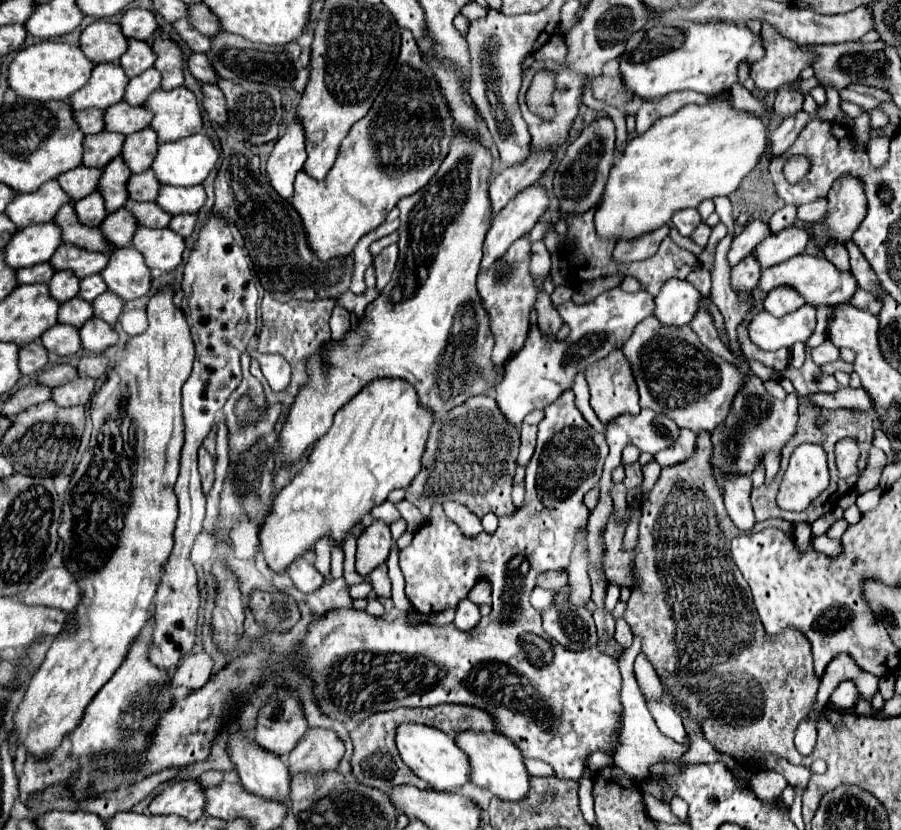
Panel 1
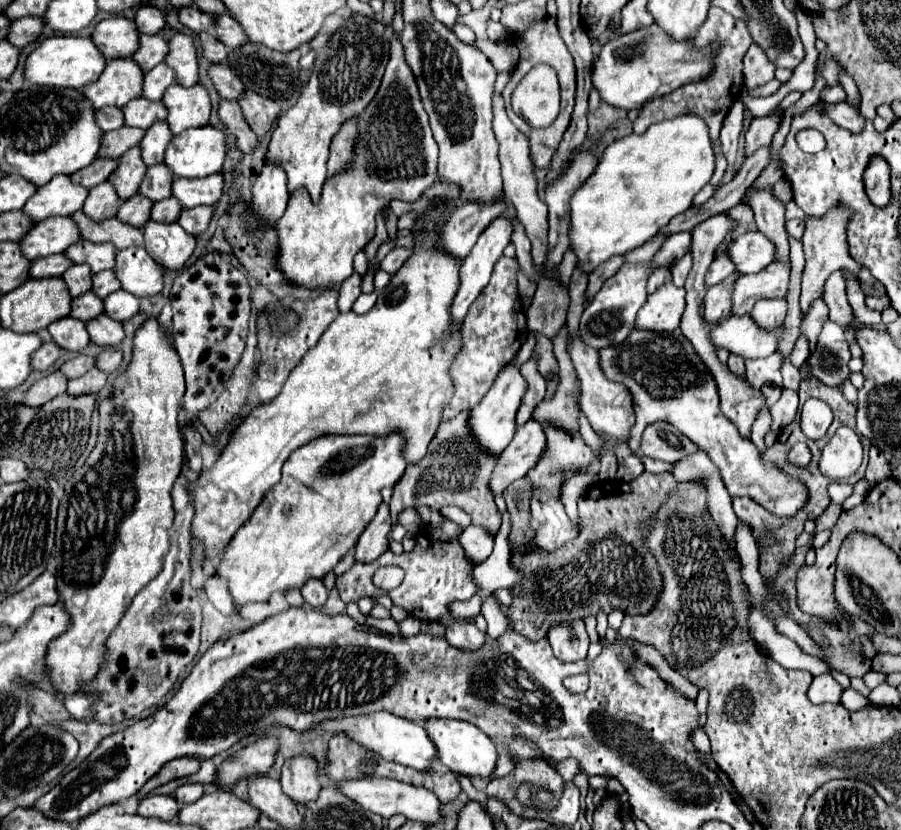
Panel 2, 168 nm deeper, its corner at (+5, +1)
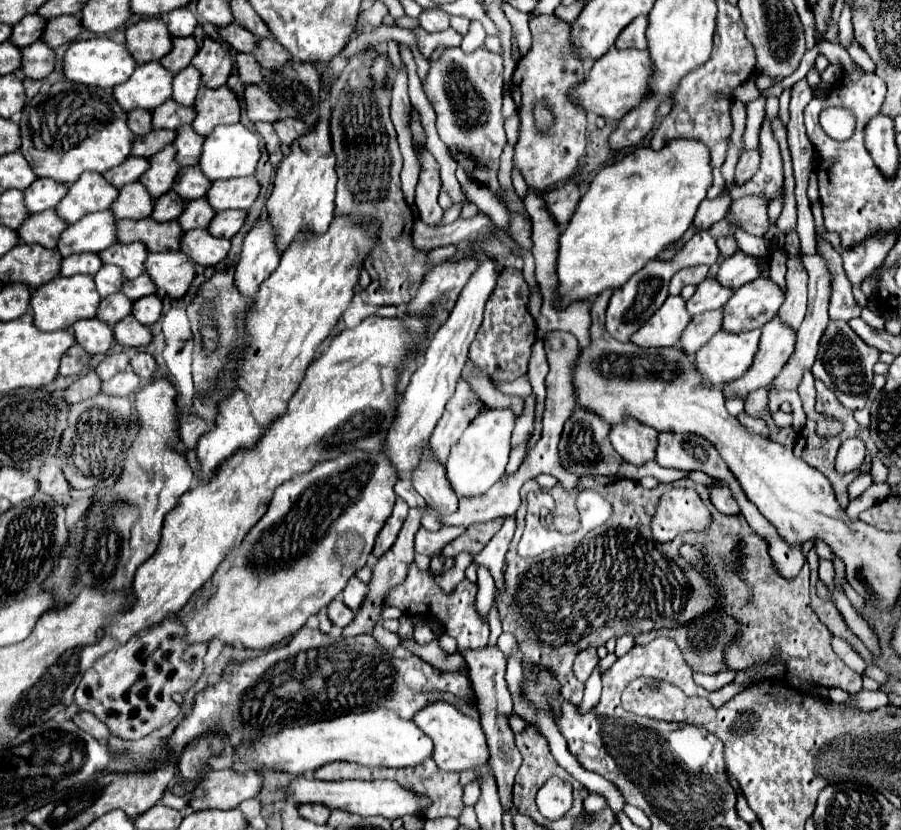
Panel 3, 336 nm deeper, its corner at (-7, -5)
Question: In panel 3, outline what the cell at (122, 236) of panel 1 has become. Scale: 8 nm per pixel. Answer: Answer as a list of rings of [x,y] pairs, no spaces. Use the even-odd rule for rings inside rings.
[[[168,191],[154,201],[154,209],[152,209],[150,217],[158,223],[174,221],[182,213],[182,209],[184,209],[184,201],[180,201],[180,197],[176,197],[176,193]]]

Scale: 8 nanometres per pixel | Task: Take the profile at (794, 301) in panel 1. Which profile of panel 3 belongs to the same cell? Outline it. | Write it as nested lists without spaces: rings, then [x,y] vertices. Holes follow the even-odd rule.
[[[774,317],[762,327],[760,349],[756,361],[748,373],[728,383],[724,389],[726,397],[738,395],[746,399],[746,395],[758,387],[766,387],[774,381],[774,377],[782,371],[786,361],[790,359],[796,343],[796,331],[790,329],[780,317]]]

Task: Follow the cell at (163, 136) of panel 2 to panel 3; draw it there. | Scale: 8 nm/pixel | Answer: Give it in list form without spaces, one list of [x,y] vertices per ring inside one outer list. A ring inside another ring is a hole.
[[[190,125],[176,129],[176,139],[172,143],[176,147],[176,163],[180,167],[196,165],[200,159],[200,145],[202,143],[204,143],[204,137],[196,135]]]

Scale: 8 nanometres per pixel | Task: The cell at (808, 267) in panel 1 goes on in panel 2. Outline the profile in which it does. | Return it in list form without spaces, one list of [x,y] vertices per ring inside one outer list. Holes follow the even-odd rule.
[[[790,261],[770,263],[764,271],[752,275],[740,275],[734,283],[732,293],[732,313],[742,317],[748,315],[758,299],[776,299],[784,297],[788,289]]]

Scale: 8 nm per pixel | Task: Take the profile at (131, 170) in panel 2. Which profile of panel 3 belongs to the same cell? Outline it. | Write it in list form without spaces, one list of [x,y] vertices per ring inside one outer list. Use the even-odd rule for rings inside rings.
[[[172,145],[158,151],[154,157],[150,157],[148,171],[138,179],[146,187],[152,199],[168,193],[170,187],[174,185],[174,177],[180,169],[174,161],[174,155],[176,155],[176,149],[172,149]]]

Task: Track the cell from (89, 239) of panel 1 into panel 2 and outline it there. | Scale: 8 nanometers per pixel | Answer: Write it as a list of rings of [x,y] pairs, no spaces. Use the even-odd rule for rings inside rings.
[[[76,211],[72,219],[78,223],[82,239],[92,243],[112,243],[116,249],[140,247],[144,245],[144,231],[140,227],[128,227],[128,223],[120,223],[120,219],[112,217],[108,221],[92,221],[84,215],[84,211]]]

